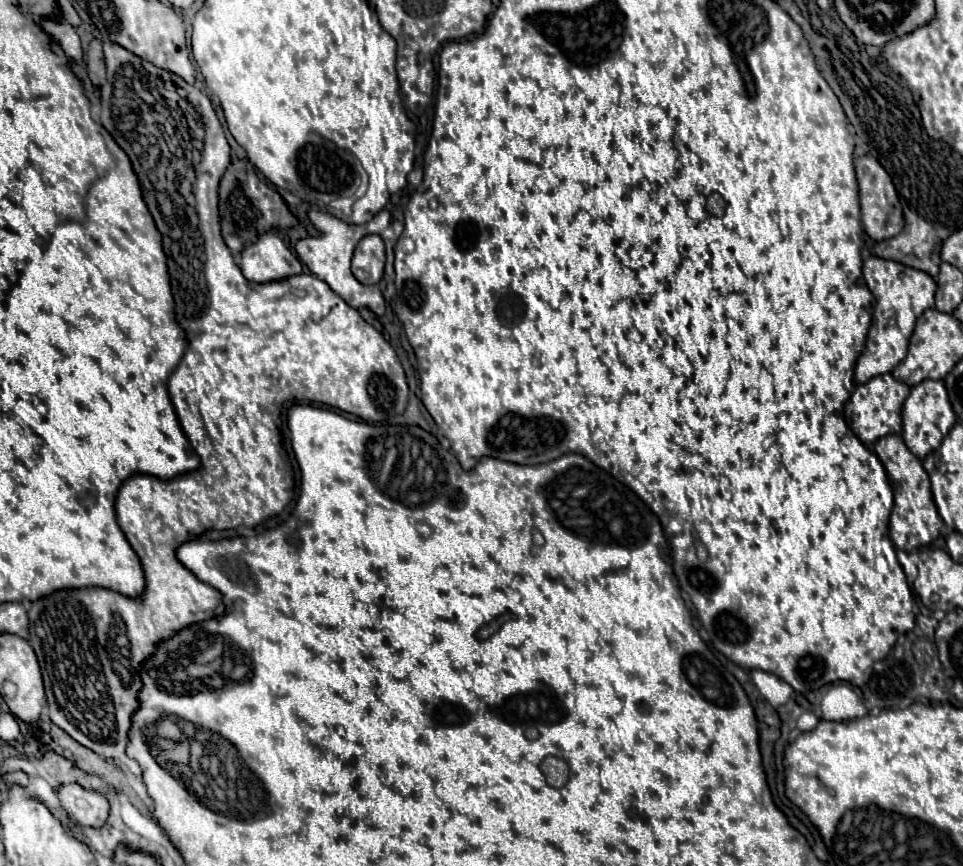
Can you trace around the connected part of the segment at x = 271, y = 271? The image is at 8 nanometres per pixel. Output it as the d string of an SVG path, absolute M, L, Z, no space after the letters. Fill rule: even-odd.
M264 234L256 244L244 248L240 270L246 280L256 284L280 282L302 274L302 262L276 234Z

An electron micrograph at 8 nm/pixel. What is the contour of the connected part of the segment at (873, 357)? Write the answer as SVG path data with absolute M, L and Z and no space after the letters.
M870 256L864 266L864 280L870 288L870 292L876 298L876 310L874 310L874 322L868 332L866 348L856 364L856 382L864 384L874 376L892 372L906 356L908 352L908 338L914 330L916 318L926 310L934 306L934 292L936 282L916 268L904 266L894 260L884 260L878 256Z

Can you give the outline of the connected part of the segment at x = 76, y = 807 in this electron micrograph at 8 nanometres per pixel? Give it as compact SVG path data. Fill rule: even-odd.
M68 782L56 788L56 796L70 820L78 826L102 828L106 824L110 814L110 802L102 792L88 790L78 782Z

